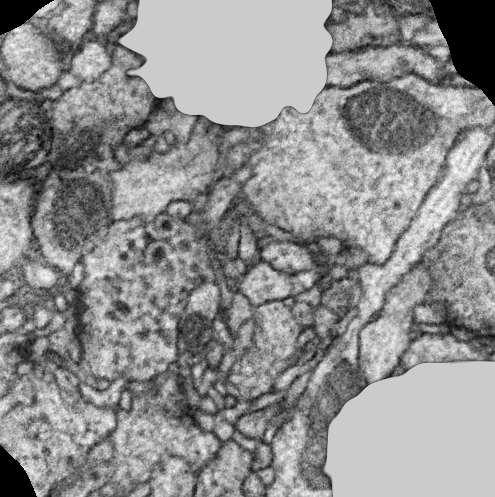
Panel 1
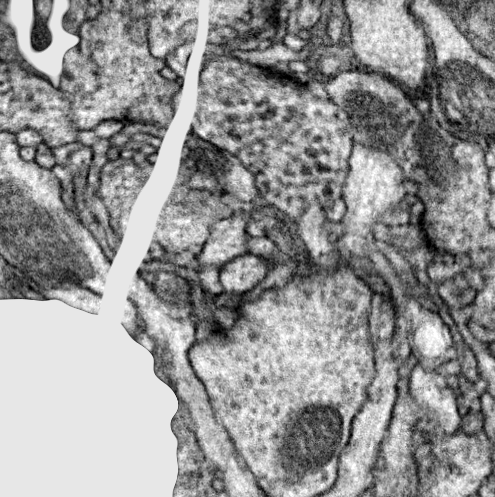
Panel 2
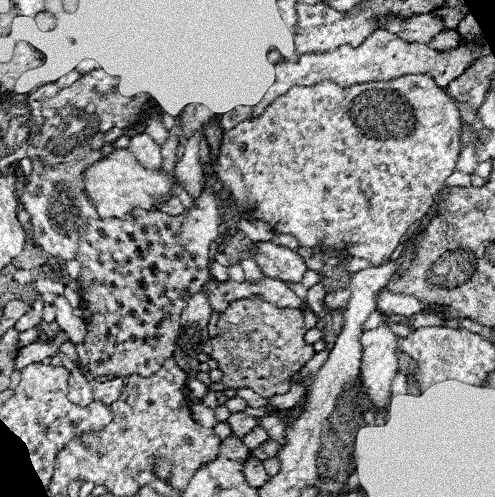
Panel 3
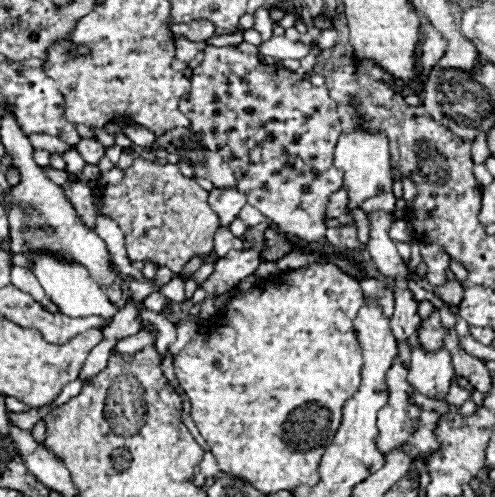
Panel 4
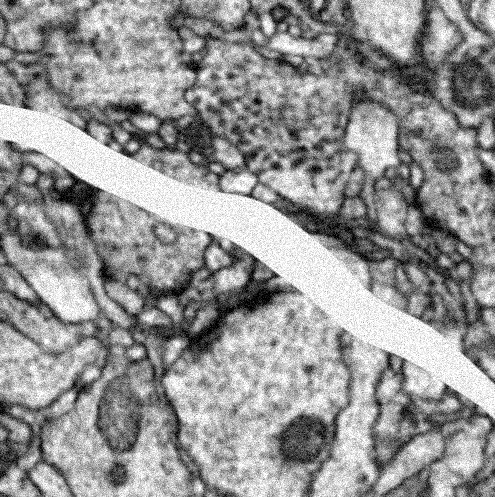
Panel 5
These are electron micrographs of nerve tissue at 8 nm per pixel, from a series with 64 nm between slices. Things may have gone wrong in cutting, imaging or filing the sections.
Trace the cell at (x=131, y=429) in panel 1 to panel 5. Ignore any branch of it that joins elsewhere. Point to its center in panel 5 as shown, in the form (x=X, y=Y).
(x=120, y=55)

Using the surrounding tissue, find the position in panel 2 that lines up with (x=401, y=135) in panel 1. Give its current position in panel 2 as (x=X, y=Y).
(x=289, y=444)

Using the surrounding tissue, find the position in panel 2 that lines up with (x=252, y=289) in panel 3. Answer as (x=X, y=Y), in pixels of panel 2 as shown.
(x=235, y=233)

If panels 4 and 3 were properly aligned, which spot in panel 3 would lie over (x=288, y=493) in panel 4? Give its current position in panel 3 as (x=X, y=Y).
(x=445, y=93)

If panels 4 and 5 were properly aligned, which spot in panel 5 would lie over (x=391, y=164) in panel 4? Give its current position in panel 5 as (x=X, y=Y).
(x=399, y=150)

